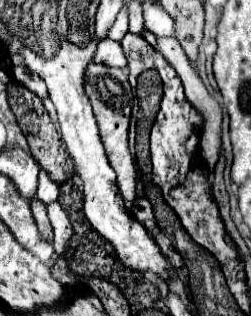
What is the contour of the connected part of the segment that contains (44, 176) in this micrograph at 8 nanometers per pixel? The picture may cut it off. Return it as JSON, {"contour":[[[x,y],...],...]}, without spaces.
{"contour":[[[42,169],[40,171],[40,179],[38,179],[38,193],[36,193],[36,197],[42,201],[42,203],[54,203],[56,199],[58,199],[58,195],[60,195],[60,185],[58,183],[54,183],[50,177],[48,177],[48,173]]]}

